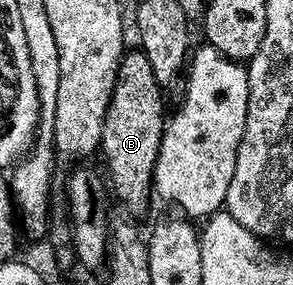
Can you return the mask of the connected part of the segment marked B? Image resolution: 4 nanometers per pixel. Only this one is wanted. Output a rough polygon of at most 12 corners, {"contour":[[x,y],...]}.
{"contour":[[126,51],[99,152],[130,217],[148,210],[167,119],[151,62]]}

